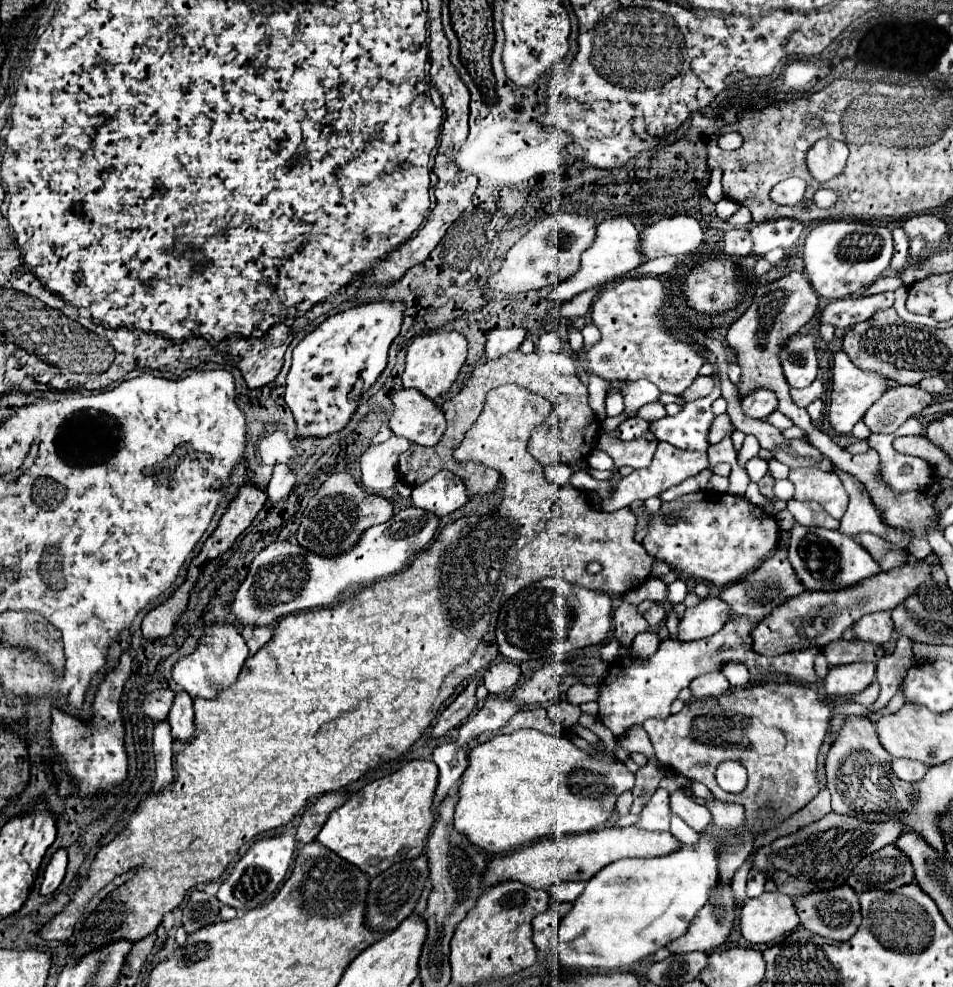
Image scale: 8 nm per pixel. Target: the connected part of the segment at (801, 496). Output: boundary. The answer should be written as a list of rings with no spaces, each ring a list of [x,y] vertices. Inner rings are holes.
[[[818,467],[792,469],[790,481],[796,487],[796,501],[816,501],[834,519],[842,519],[848,507],[848,493],[836,473],[824,473]]]

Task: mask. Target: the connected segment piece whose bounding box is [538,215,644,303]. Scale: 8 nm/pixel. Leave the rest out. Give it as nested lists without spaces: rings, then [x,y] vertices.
[[[622,215],[618,217],[606,217],[600,225],[598,225],[598,235],[596,235],[596,241],[590,249],[586,249],[586,253],[582,253],[582,267],[580,271],[570,277],[568,281],[562,281],[558,285],[550,285],[550,287],[544,287],[538,291],[538,295],[542,299],[550,299],[550,301],[556,301],[556,303],[566,303],[570,301],[574,295],[586,291],[586,289],[592,289],[596,285],[604,285],[604,283],[610,283],[610,281],[616,281],[618,277],[622,277],[624,273],[636,269],[638,265],[642,265],[644,259],[638,251],[638,229]]]

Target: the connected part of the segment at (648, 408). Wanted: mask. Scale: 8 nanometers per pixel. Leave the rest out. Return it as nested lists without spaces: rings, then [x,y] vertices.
[[[648,403],[648,405],[644,405],[642,409],[639,409],[636,413],[638,417],[644,417],[648,423],[652,423],[652,421],[656,421],[656,419],[662,419],[662,417],[666,417],[666,409],[664,409],[664,405],[662,403]]]

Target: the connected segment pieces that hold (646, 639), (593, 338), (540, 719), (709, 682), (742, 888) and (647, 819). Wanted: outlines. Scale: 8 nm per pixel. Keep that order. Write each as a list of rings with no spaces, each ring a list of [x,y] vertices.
[[[646,631],[646,633],[640,633],[636,639],[634,639],[634,643],[632,643],[632,655],[636,657],[648,657],[648,655],[652,655],[656,649],[658,649],[658,645],[660,645],[660,641],[658,641],[658,635],[656,633],[652,633],[652,631]]]
[[[593,323],[584,326],[582,335],[586,345],[594,345],[594,343],[598,343],[601,339],[601,333]]]
[[[544,707],[519,711],[508,721],[502,732],[510,734],[522,728],[536,729],[544,733],[560,733],[560,729],[548,719],[548,713]]]
[[[706,673],[706,675],[696,677],[690,683],[690,691],[692,691],[692,695],[696,699],[718,697],[718,695],[726,693],[728,689],[730,689],[730,683],[728,683],[728,679],[722,673]]]
[[[744,861],[732,879],[732,891],[734,891],[734,897],[738,899],[738,905],[746,901],[746,875],[748,875],[748,871],[750,871],[750,861]]]
[[[658,789],[648,805],[640,813],[640,823],[638,827],[648,829],[648,831],[666,831],[670,827],[670,801],[668,801],[668,791]]]

